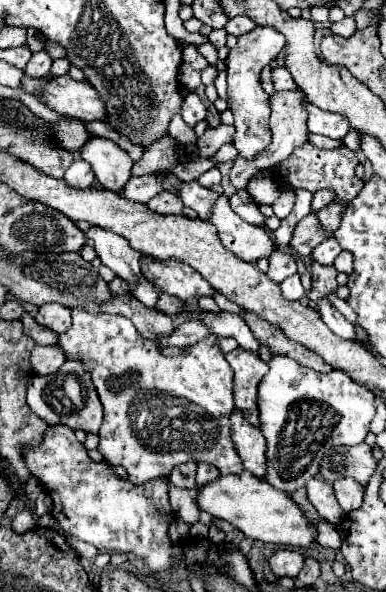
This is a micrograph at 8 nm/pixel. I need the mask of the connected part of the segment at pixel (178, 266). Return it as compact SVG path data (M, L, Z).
M141 256L141 270L147 280L155 282L163 292L181 300L215 294L213 286L205 282L197 270L181 264L179 260L153 260L151 256Z

